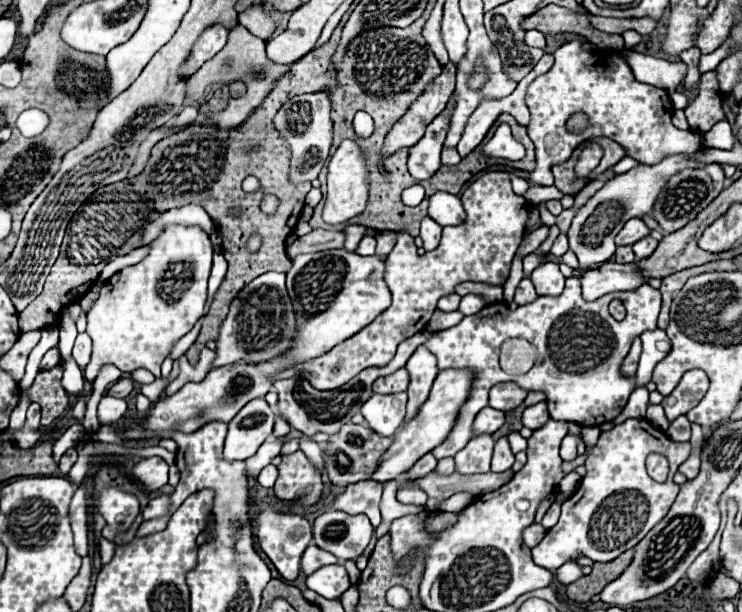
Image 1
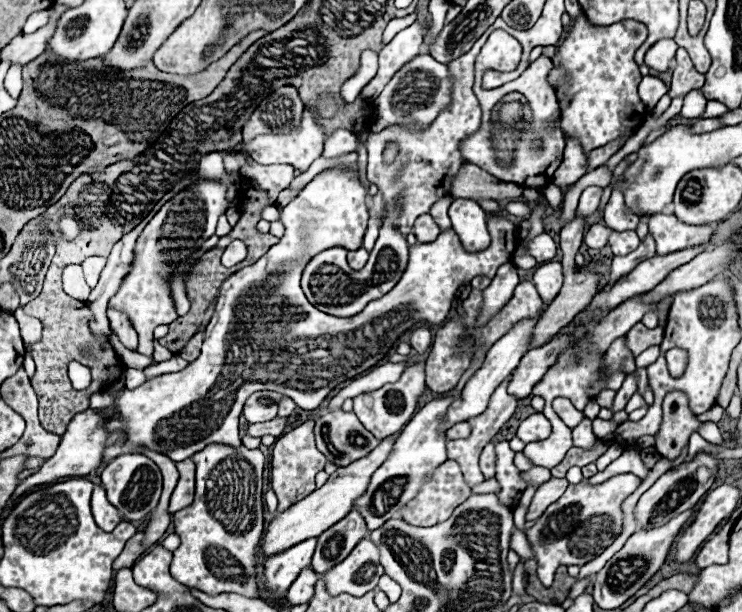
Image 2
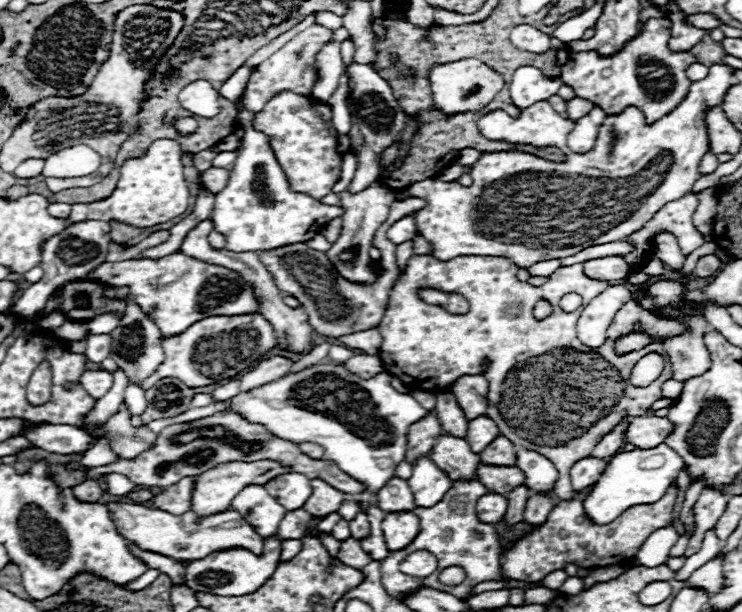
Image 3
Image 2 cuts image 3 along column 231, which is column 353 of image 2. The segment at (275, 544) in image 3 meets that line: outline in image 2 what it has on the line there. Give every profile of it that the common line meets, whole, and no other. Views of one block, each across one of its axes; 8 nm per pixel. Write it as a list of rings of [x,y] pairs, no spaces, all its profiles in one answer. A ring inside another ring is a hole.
[[[364,538],[346,560],[336,564],[336,568],[330,568],[322,574],[322,580],[326,584],[328,594],[352,594],[352,596],[364,596],[366,592],[374,590],[378,584],[378,578],[384,574],[384,568],[378,562],[378,548],[370,542],[370,538]]]

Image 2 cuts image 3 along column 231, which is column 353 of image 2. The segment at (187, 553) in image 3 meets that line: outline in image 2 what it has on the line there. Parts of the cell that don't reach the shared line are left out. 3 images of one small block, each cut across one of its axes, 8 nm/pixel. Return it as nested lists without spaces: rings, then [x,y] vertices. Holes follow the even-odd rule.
[[[352,510],[344,520],[334,524],[332,528],[324,530],[318,536],[318,546],[312,558],[312,568],[316,574],[326,572],[328,568],[340,564],[352,552],[352,548],[368,534],[364,518],[360,512]]]

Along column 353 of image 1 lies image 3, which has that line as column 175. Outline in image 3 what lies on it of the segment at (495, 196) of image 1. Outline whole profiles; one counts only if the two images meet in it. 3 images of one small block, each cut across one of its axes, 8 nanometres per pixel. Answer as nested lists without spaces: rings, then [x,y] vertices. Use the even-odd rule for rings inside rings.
[[[244,314],[244,316],[210,316],[192,324],[180,336],[164,338],[164,364],[158,372],[146,378],[140,386],[144,390],[152,388],[162,378],[178,378],[186,386],[210,386],[224,378],[234,378],[240,372],[248,370],[260,356],[276,348],[274,328],[262,314]]]

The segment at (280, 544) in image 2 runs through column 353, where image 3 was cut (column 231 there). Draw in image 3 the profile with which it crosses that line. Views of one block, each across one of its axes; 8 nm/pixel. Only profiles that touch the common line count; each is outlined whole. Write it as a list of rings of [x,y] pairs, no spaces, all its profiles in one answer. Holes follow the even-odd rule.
[[[274,460],[220,464],[220,466],[198,476],[198,482],[196,482],[196,488],[194,488],[194,494],[192,494],[192,510],[198,516],[212,516],[212,514],[218,514],[218,512],[226,512],[226,510],[230,510],[234,496],[238,496],[238,492],[242,492],[242,488],[246,488],[246,484],[266,486],[270,480],[274,480],[274,476],[280,476],[282,472],[292,472],[292,470],[274,462]]]

